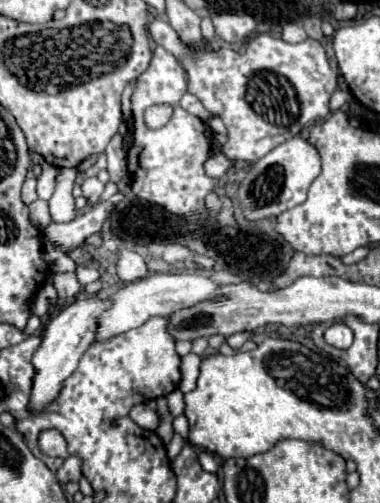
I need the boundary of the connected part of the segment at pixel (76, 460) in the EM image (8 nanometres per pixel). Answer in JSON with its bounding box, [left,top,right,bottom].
[56,455,82,483]

